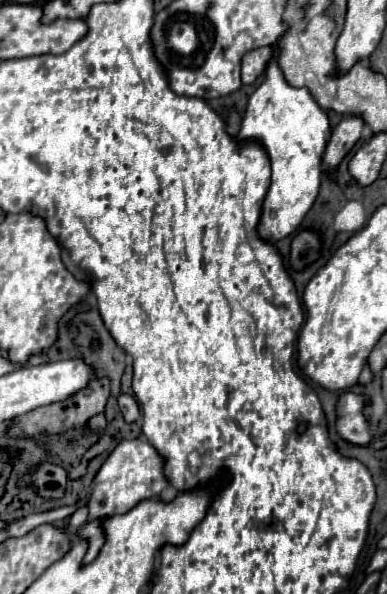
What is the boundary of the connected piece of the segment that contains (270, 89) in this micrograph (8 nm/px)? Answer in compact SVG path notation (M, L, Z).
M277 60L269 62L265 80L251 94L247 112L241 124L239 140L257 142L265 148L271 160L271 186L265 196L257 232L265 242L279 242L299 228L305 214L313 206L321 184L321 158L327 148L329 120L325 110L313 100L307 88L285 84Z

